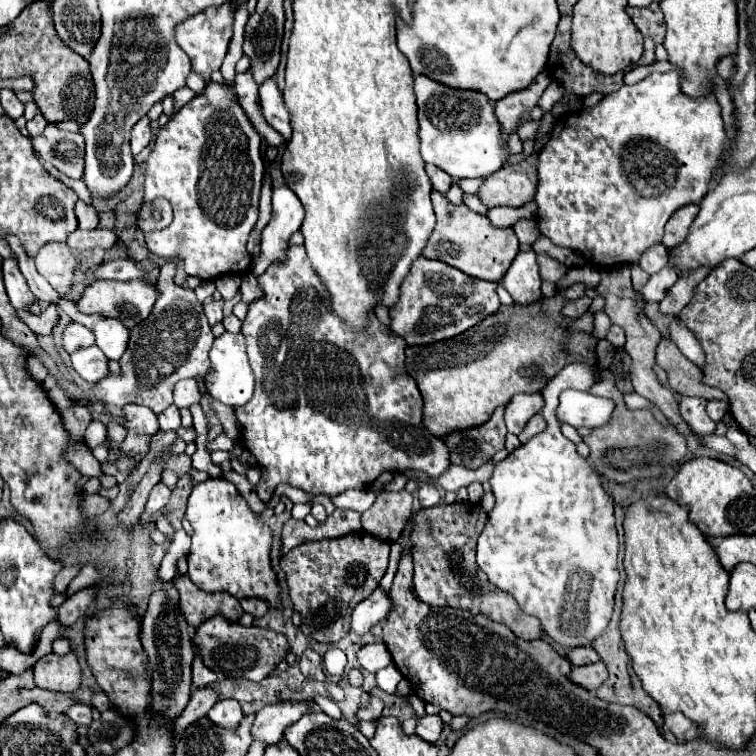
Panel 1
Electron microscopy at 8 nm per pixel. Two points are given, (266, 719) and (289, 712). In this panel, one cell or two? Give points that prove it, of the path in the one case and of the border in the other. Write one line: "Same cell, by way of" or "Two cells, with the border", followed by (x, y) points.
Same cell, by way of (278, 719)

